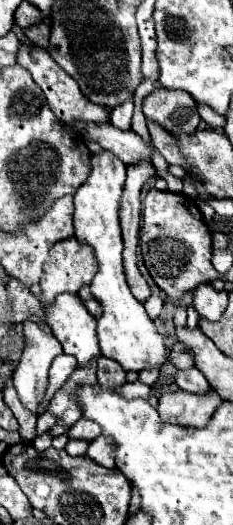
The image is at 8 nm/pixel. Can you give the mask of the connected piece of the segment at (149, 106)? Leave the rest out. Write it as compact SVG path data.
M156 86L154 92L144 98L142 112L170 134L192 134L200 122L196 102L188 92L168 90L162 86Z

